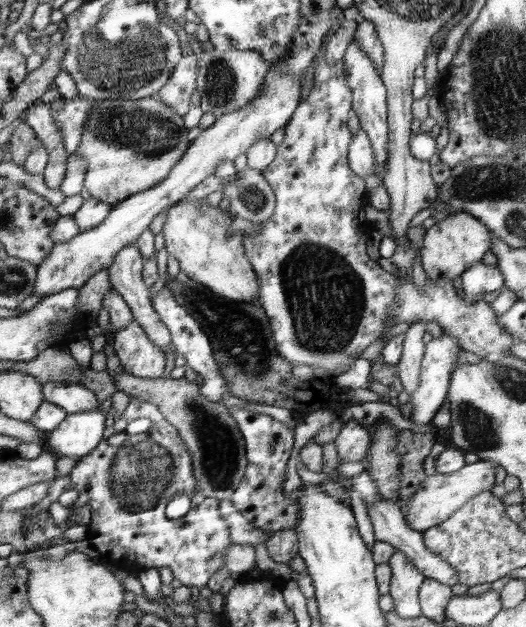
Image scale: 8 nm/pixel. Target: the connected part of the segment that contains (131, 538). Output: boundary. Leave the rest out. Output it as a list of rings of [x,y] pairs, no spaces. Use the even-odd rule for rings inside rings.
[[[131,397],[120,419],[107,427],[105,439],[97,445],[92,453],[76,462],[70,474],[71,488],[78,491],[78,499],[72,503],[72,511],[80,507],[90,507],[91,521],[88,533],[91,537],[89,548],[103,561],[113,564],[116,568],[128,573],[139,573],[142,570],[160,567],[170,567],[176,584],[208,587],[208,581],[213,573],[226,567],[225,551],[233,543],[230,523],[221,513],[221,501],[206,497],[194,477],[193,455],[181,437],[176,427],[164,417],[161,408],[154,402]],[[138,418],[150,418],[152,425],[148,431],[140,434],[127,434],[126,440],[120,446],[108,443],[108,437],[116,433],[126,433],[130,422]],[[178,493],[184,493],[192,498],[190,511],[180,519],[170,519],[165,515],[166,503]]]

